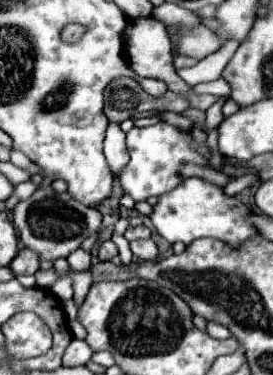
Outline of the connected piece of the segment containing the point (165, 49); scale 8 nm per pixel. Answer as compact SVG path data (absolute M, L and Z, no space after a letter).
M133 18L133 20L129 20L125 30L123 30L123 44L125 44L127 64L131 66L131 70L137 76L163 80L169 90L173 90L177 94L185 94L191 100L191 106L199 108L199 110L207 110L209 106L213 106L219 100L219 96L211 96L211 94L193 96L191 86L177 76L177 72L173 68L173 54L171 54L173 46L171 46L171 40L169 40L169 34L167 34L165 26L159 20L155 20L155 18Z

